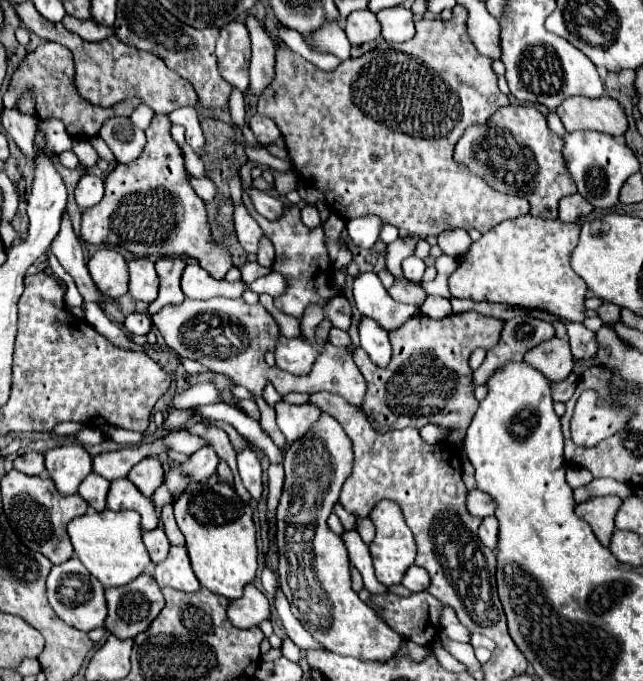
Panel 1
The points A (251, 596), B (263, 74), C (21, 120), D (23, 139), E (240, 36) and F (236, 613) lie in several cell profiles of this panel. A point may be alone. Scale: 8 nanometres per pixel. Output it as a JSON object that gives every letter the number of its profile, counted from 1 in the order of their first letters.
{"A":1,"B":2,"C":3,"D":3,"E":4,"F":1}

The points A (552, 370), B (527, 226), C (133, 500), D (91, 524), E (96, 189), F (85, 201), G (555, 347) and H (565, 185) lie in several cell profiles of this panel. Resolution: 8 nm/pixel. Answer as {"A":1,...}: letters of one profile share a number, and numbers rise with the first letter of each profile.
{"A":1,"B":2,"C":3,"D":4,"E":5,"F":5,"G":1,"H":6}

